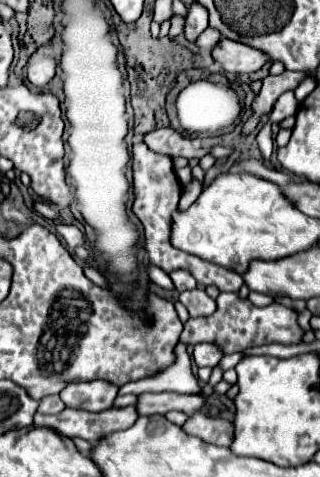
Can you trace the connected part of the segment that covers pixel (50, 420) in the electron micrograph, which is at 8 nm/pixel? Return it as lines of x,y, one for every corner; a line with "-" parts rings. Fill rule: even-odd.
135,407
125,409
107,409
101,413
85,413
83,409
63,409
57,415
35,415
37,427
49,427
55,429
67,437
81,437
95,445
99,439
113,431
129,429
137,421

